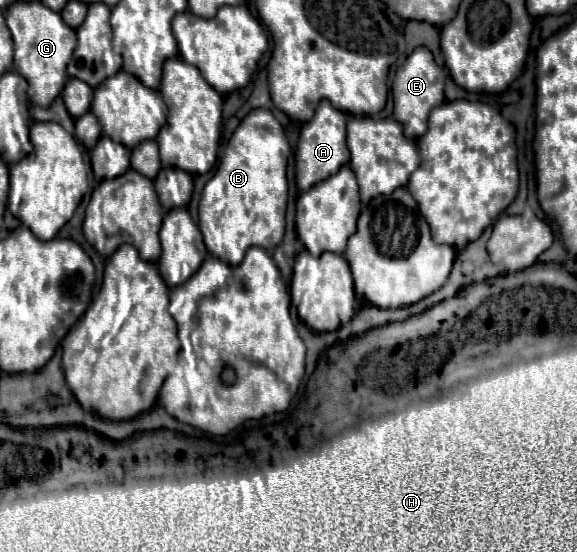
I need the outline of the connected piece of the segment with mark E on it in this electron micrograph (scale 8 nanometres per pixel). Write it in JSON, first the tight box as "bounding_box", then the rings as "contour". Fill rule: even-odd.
{"bounding_box":[392,47,444,139],"contour":[[[418,47],[404,65],[396,71],[394,85],[392,85],[392,97],[394,97],[394,119],[402,123],[404,135],[408,139],[418,139],[424,135],[428,125],[428,115],[432,107],[438,107],[444,103],[444,71],[434,63],[434,57],[428,49]]]}

